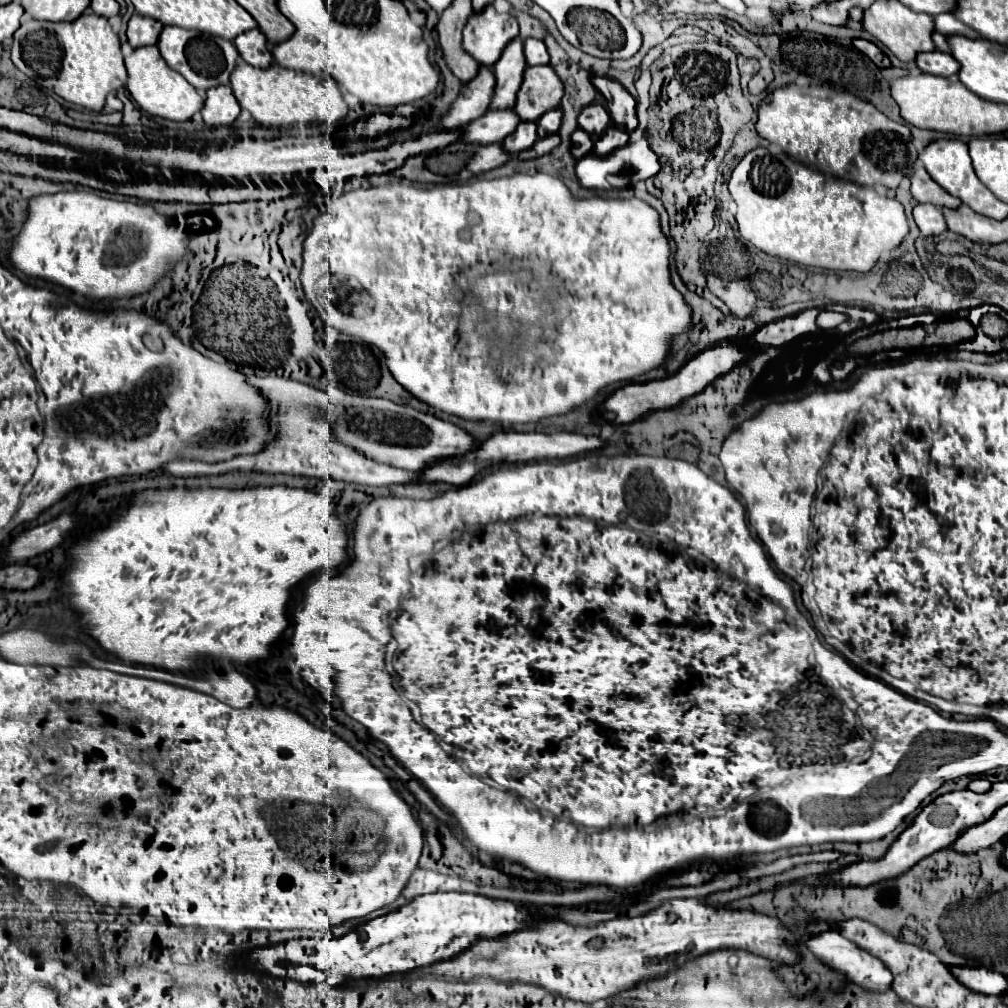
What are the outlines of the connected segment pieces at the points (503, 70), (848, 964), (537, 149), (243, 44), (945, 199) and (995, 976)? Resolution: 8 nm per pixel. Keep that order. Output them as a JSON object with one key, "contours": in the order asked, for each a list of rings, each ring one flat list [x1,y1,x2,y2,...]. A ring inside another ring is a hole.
{"contours":[[[517,37,509,47,505,47,501,59,495,63,495,91,489,103,489,111,503,111,507,107,515,107,515,95,523,81,525,71,525,55,523,55,523,41]],[[827,929,827,931,819,933,819,935,813,935,811,939,805,941,805,945,807,945,807,949,809,949,821,963,825,963,825,965,829,965,831,969,839,971,839,973,845,975,849,981,861,985,861,987,867,989,867,991,879,991,879,993,881,993,881,991,887,991,887,989,891,987,891,981,893,981,891,971,889,971,877,957,873,957,873,955,867,953,865,949,857,947,857,945,851,943,849,939,841,937,841,933,835,931,835,929]],[[555,133,555,135,549,135,549,137,539,139,531,149,519,153,517,157,519,157,519,159,537,159,537,157,543,157,543,155,551,153,557,145,559,145,559,135]],[[251,29,251,31,245,31,245,33,237,35,233,43,235,43,239,55,249,65,255,65,255,67,261,67,261,69,271,65,273,55,267,49,267,39,265,39,265,35,259,29]],[[919,167,913,175,911,175,911,195,919,201,919,203,931,203,937,207,949,207,949,209,957,209,961,205,961,201,953,195,949,195,947,191,941,193,939,185,929,185,929,181,933,181,929,177,929,173]],[[951,967,955,979,971,991,979,991,985,995,1001,995,1007,991,1007,979,987,967]]]}

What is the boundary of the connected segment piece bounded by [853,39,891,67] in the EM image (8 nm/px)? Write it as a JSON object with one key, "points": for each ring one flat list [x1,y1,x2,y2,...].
{"points":[[855,39,853,41,853,45,861,51,861,53,865,53,877,67,891,67,891,61,889,61,889,57,875,45,875,43,871,43,871,41,865,41,865,39]]}

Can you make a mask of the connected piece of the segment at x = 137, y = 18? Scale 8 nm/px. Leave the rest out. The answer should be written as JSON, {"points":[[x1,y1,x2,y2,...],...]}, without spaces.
{"points":[[133,15,129,19,129,29,127,29,127,39,129,45,133,49,143,47,143,45,155,45,157,43,157,35,161,31,161,23,151,19,151,17,141,17,141,15]]}

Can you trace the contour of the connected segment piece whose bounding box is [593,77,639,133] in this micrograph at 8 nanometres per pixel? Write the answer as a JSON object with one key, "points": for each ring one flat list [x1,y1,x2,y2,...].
{"points":[[593,77,593,85,605,97,605,103,607,103,613,123,617,127,623,127,629,133,635,131,639,125,637,115,635,115,635,99,617,81]]}

